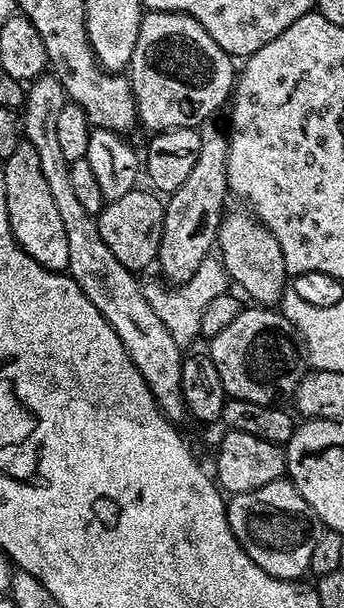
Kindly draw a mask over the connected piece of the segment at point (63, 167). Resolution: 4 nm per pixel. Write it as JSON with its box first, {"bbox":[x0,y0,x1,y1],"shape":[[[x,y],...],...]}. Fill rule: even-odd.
{"bbox":[21,75,187,423],"shape":[[[54,75],[36,77],[30,82],[25,93],[25,104],[21,110],[21,124],[26,144],[37,150],[41,159],[41,171],[45,175],[45,183],[53,195],[53,204],[61,214],[61,223],[65,227],[65,240],[69,243],[69,263],[66,272],[85,291],[85,299],[105,315],[109,327],[117,331],[117,339],[125,343],[125,351],[141,371],[145,383],[149,383],[149,391],[153,391],[153,399],[159,409],[176,423],[182,422],[187,413],[187,405],[183,401],[181,391],[181,367],[185,356],[184,350],[174,341],[173,335],[166,329],[165,323],[157,317],[156,311],[149,305],[143,294],[143,286],[136,274],[120,263],[117,255],[105,247],[105,239],[101,239],[101,231],[96,214],[85,211],[73,191],[69,179],[71,161],[65,159],[57,139],[57,123],[61,110],[69,103],[67,92]]]}

